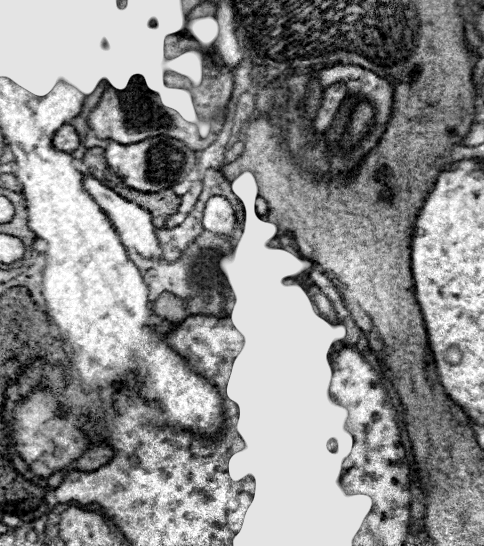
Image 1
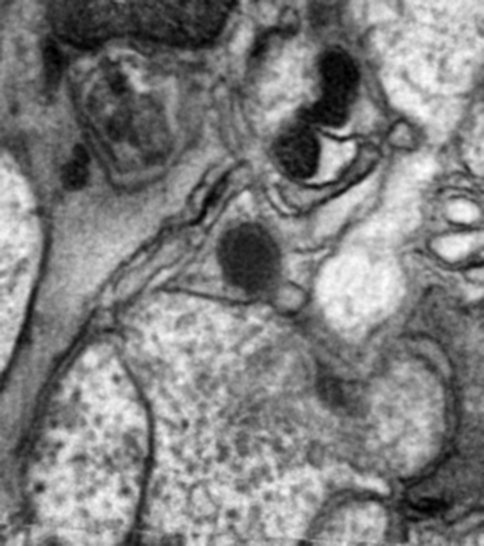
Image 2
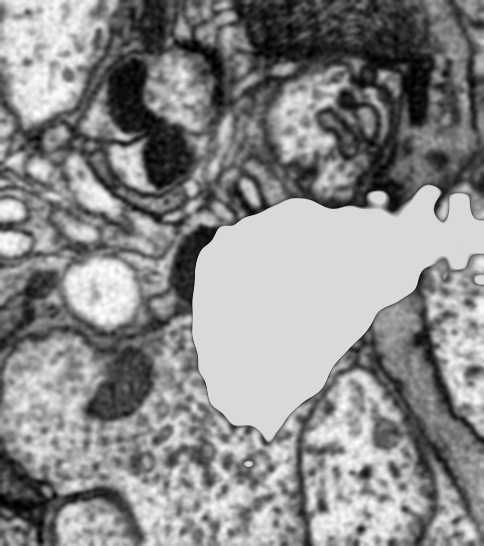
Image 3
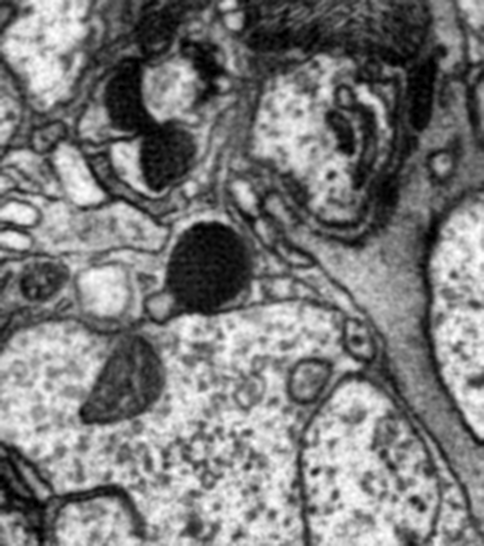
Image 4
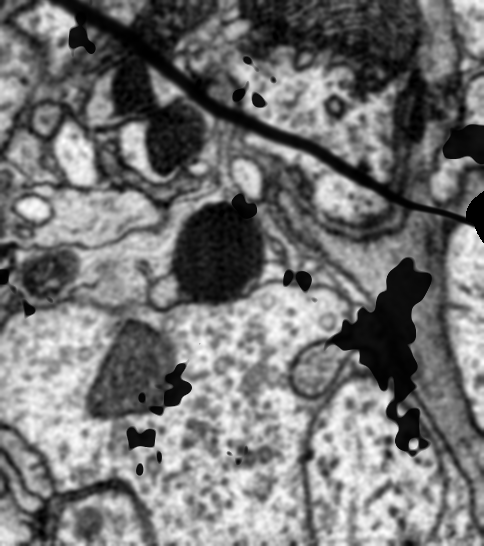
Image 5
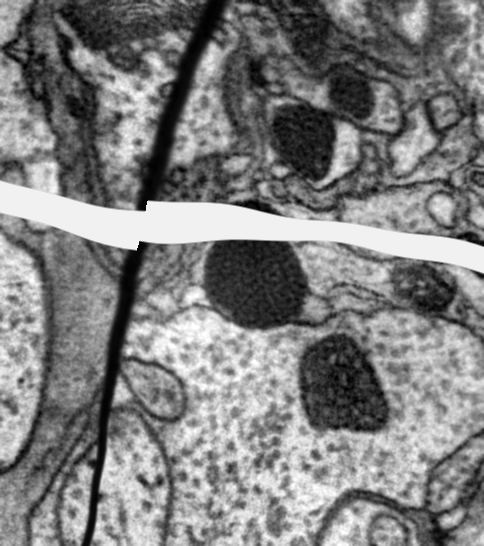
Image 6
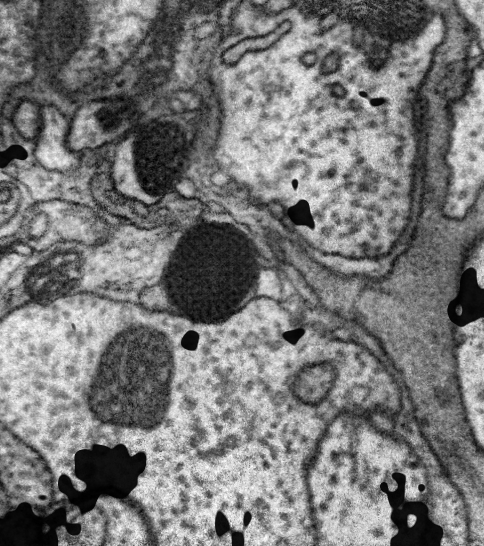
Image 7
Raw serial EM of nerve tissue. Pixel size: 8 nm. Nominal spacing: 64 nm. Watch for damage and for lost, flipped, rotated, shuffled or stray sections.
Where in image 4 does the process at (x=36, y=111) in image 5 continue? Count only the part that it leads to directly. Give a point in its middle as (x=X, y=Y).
(x=42, y=139)

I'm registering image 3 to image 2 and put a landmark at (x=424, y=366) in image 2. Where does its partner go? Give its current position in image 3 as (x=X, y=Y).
(x=29, y=367)

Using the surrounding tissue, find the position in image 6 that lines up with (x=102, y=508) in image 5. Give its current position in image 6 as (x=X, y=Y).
(x=373, y=518)

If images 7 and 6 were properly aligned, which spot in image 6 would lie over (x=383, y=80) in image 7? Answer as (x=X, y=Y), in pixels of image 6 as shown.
(x=119, y=76)

